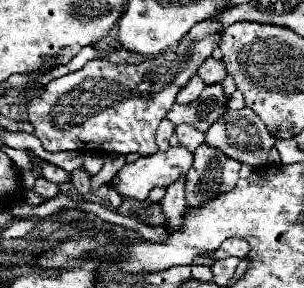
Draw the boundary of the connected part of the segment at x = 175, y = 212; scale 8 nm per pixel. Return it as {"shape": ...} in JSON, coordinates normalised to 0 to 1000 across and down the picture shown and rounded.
{"shape":[[[609,601],[549,656],[543,691],[530,698],[530,726],[536,726],[536,747],[556,774],[556,788],[563,795],[589,788],[589,774],[602,767],[602,733],[615,726],[615,705],[609,705]]]}

